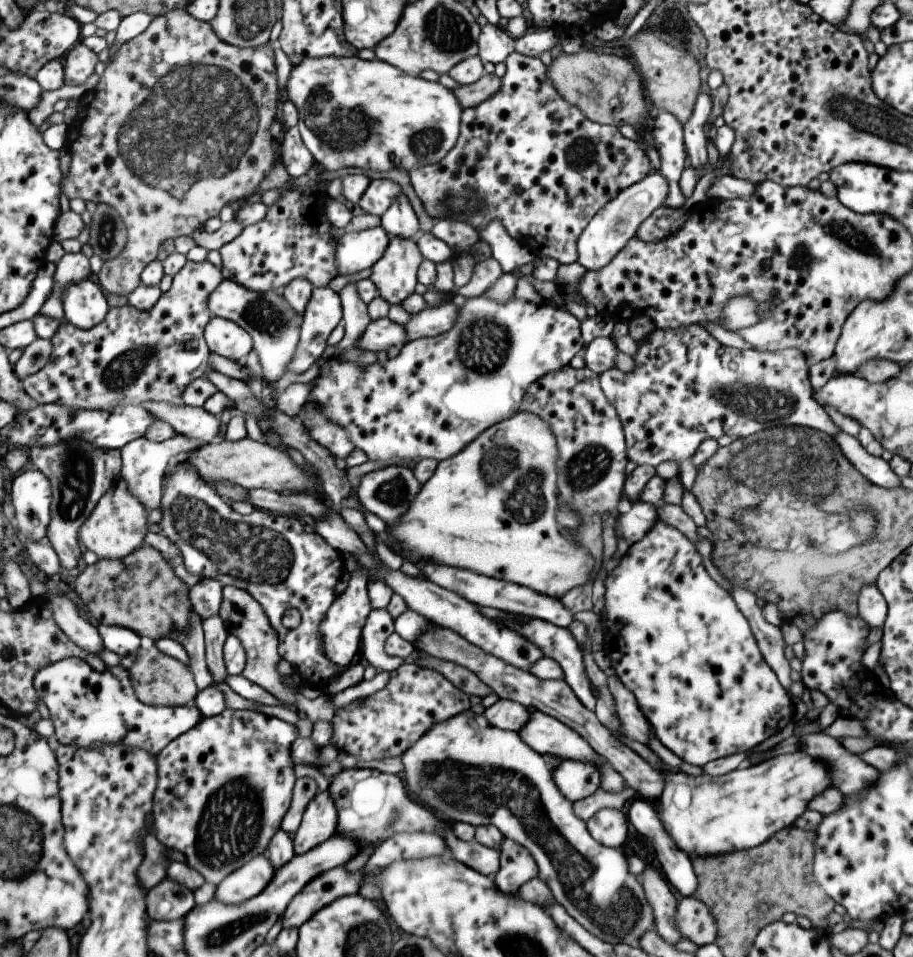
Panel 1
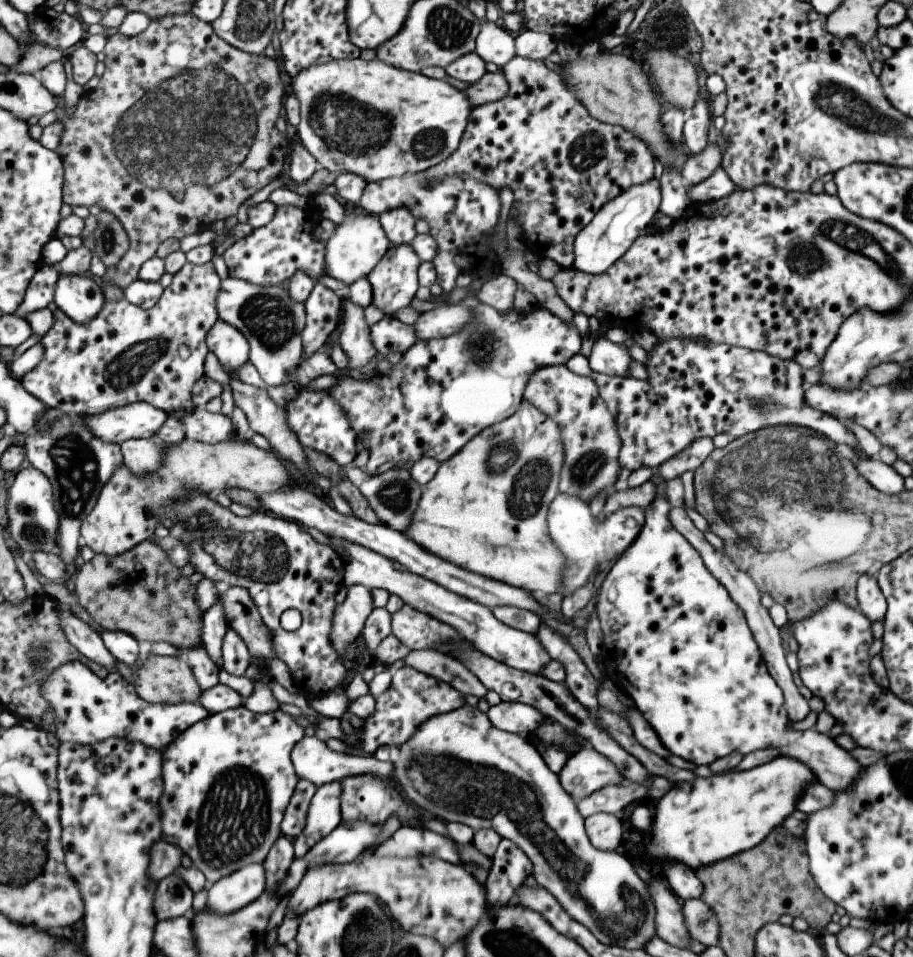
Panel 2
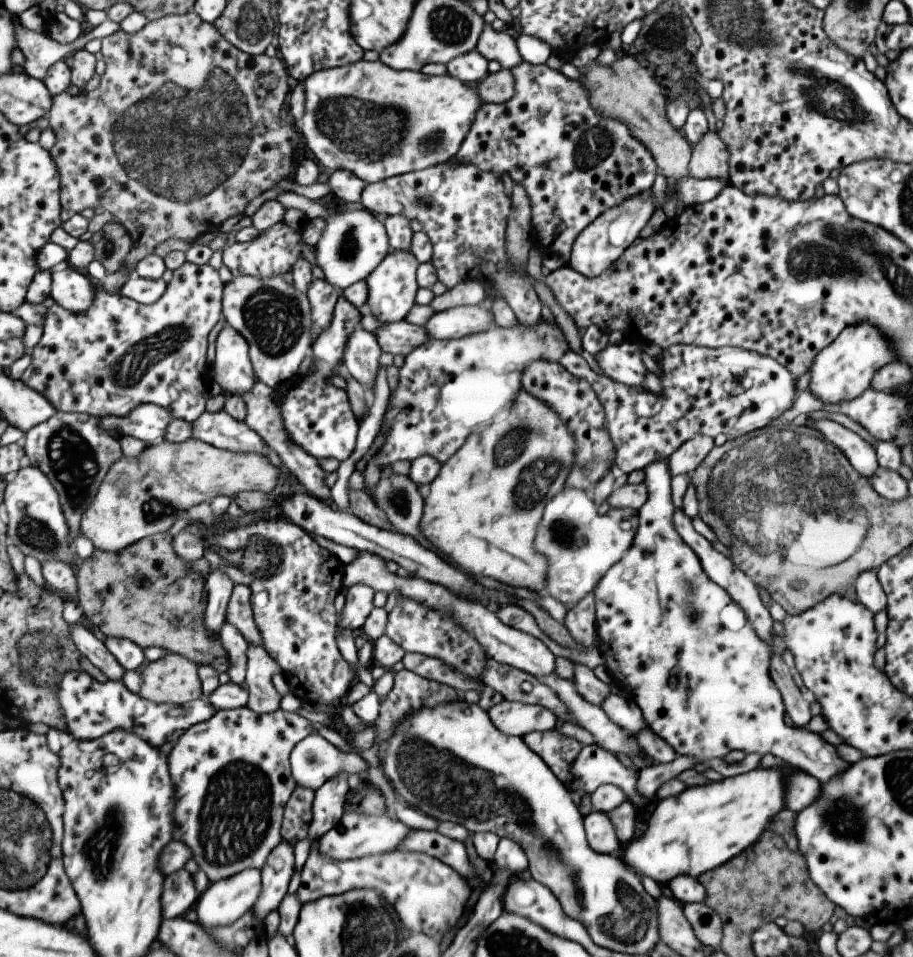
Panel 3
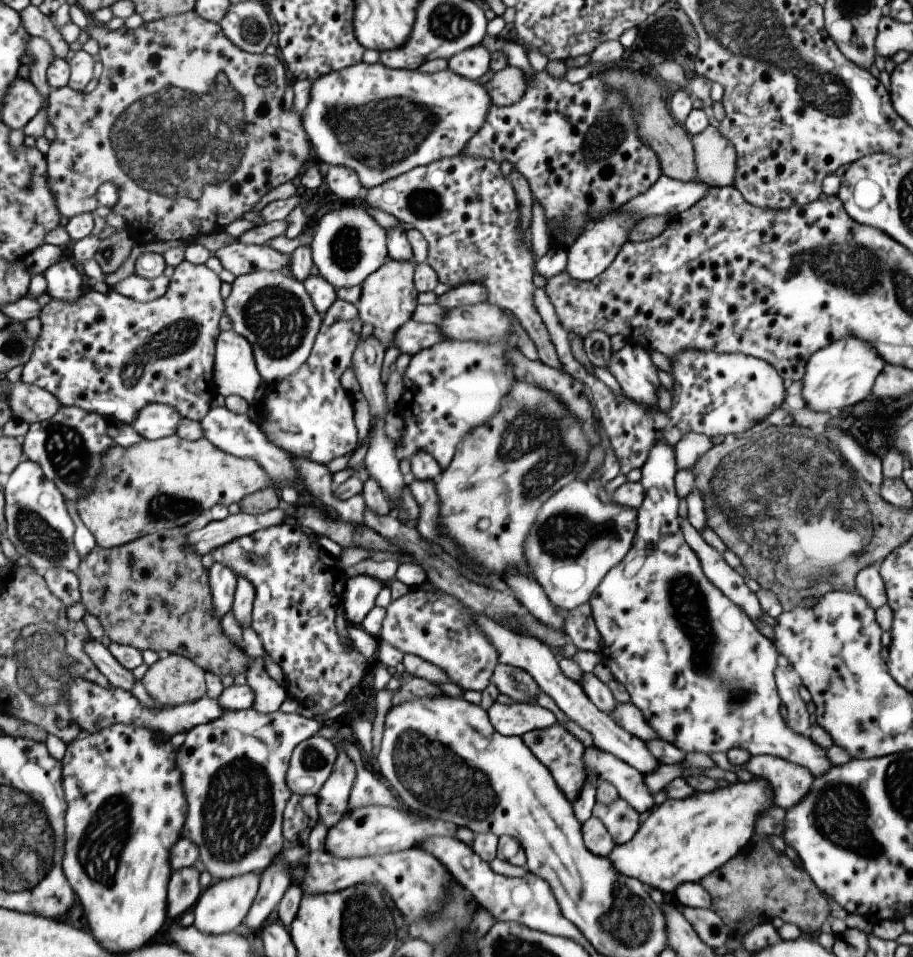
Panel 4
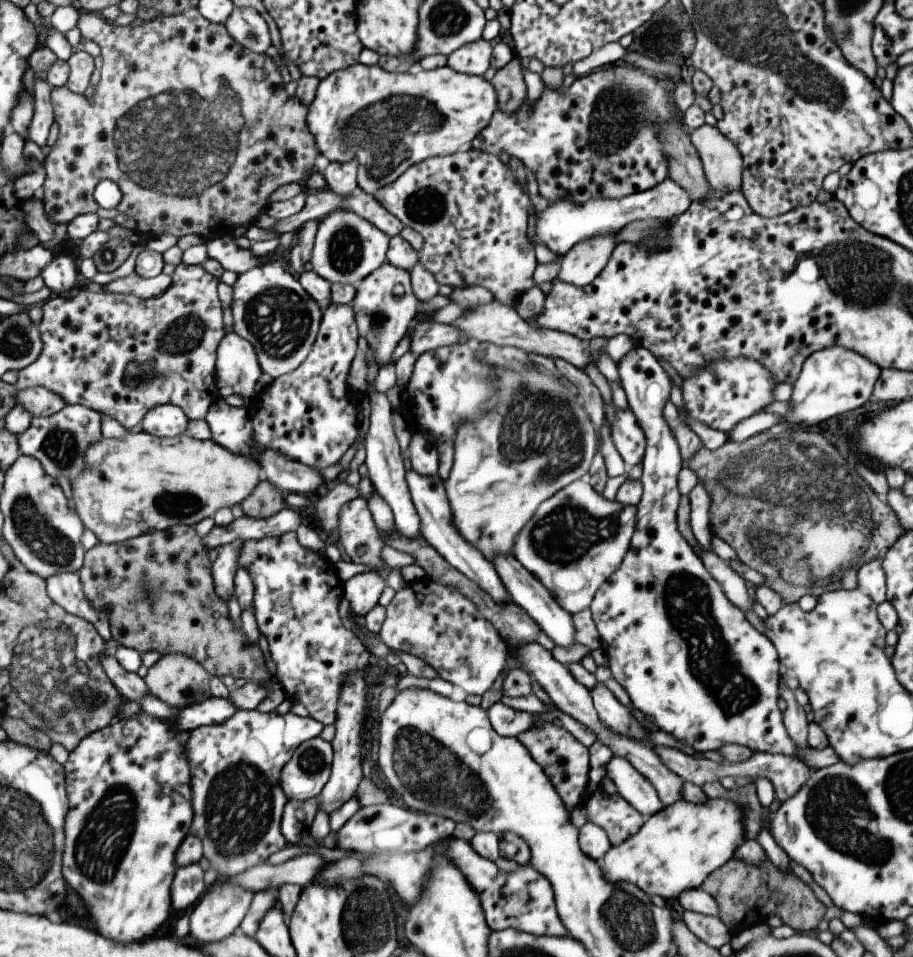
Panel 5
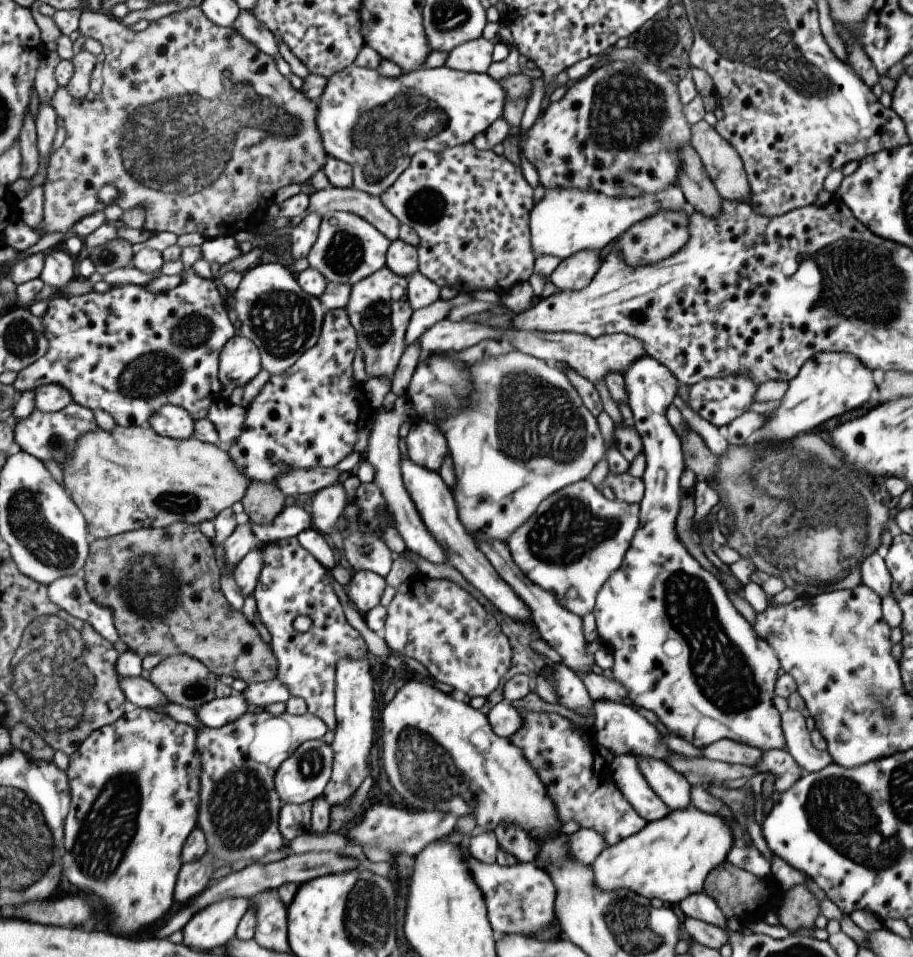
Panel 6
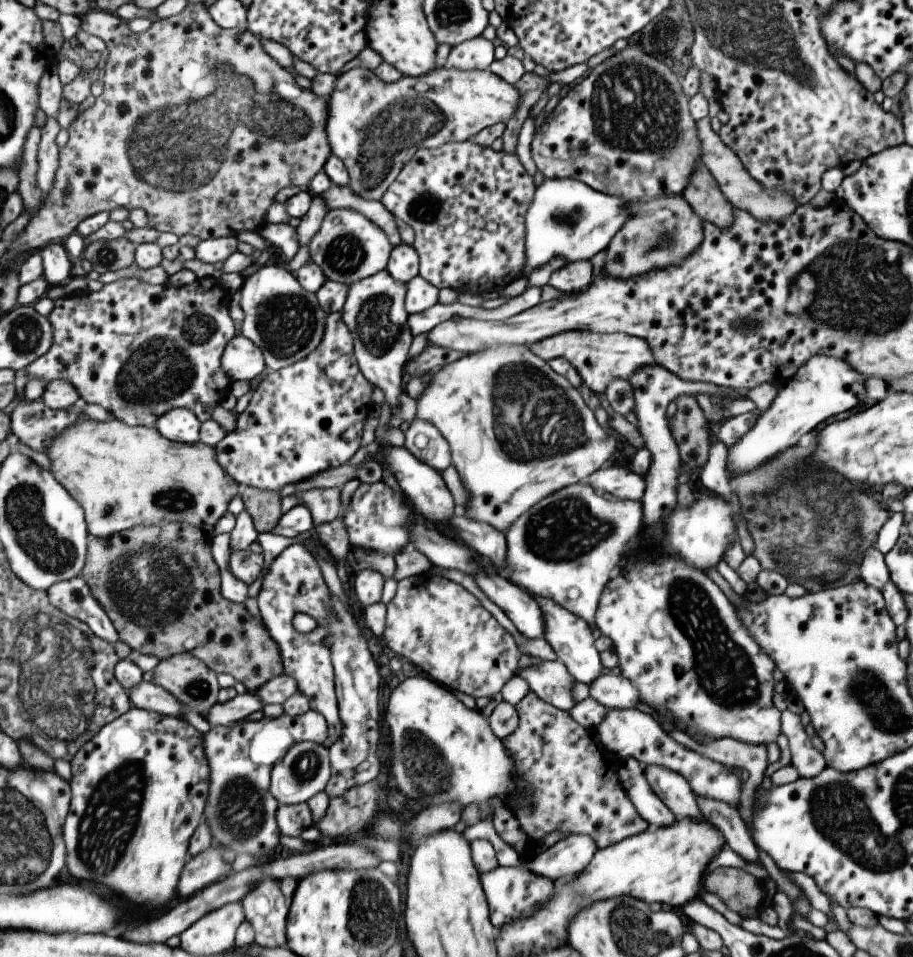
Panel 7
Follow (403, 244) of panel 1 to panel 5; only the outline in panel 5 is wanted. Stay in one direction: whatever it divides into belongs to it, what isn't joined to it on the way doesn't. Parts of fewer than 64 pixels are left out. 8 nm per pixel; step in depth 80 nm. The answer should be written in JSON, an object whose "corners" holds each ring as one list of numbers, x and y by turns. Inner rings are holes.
{"corners":[[385,261,377,270,363,278,354,287,354,290,355,296,353,296,350,305,358,336,365,338,367,349,370,351,370,355,375,358,375,366,381,368,388,364,394,364,391,361,391,354,418,312,417,300,415,300,410,288,409,273,401,270,401,268,393,268,391,264,387,264],[397,284,403,288,403,294,399,298,393,294,393,288]]}

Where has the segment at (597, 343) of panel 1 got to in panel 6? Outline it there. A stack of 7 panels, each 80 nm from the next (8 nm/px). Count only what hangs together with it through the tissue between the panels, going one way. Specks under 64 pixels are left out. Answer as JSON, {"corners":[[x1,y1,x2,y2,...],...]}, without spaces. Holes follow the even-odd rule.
{"corners":[[649,356,633,360,622,374,627,405,640,438,645,470,641,481,644,492,638,503,638,524,621,566,611,574,595,596,592,616,598,638,613,658,610,669,614,680,625,690,635,708,653,712,659,722,695,748,710,746,720,739,747,744,762,752,783,749,780,714,773,705,773,689,780,668,773,650,759,638,729,602,723,586,697,562,677,539,676,516,681,507,679,478,685,470,679,438,665,414,677,395,679,380]]}

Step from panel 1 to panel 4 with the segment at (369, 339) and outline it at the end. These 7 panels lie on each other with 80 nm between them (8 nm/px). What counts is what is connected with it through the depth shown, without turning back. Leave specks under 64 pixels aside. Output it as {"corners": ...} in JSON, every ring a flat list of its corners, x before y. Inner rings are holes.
{"corners":[[409,319,403,326,399,326,399,330,395,330,391,345,395,346,400,354,413,356,419,350,425,350,445,339,447,336,443,336,435,324,423,324]]}

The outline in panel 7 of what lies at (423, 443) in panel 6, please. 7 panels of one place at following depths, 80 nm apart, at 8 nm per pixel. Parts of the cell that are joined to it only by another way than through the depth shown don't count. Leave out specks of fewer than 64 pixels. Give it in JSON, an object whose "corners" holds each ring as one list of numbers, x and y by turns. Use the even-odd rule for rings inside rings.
{"corners":[[413,419,404,432,404,445,416,459,440,473,450,465,450,448,440,432,429,423]]}

